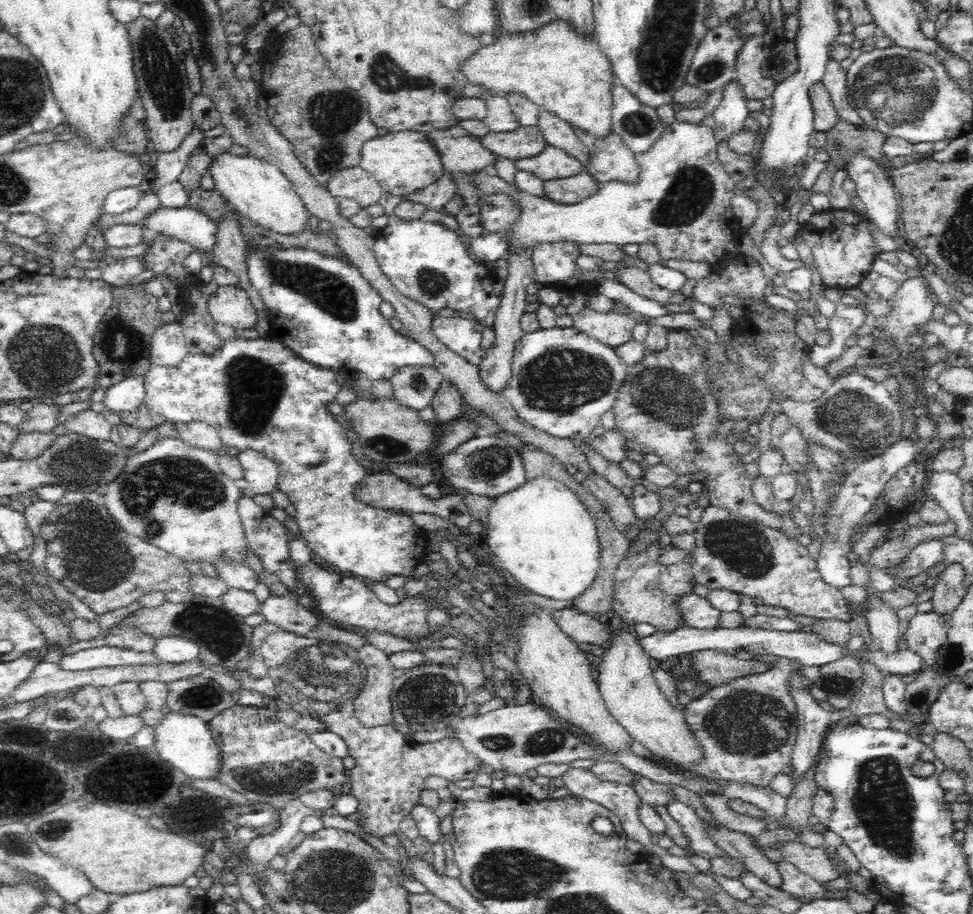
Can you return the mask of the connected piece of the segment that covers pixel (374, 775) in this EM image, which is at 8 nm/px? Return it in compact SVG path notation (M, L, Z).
M276 631L268 634L260 646L268 676L279 686L285 699L290 700L291 709L302 715L311 714L324 723L327 731L338 734L349 747L349 756L356 759L356 765L350 770L349 781L352 794L358 799L358 812L363 814L357 823L378 838L398 832L402 819L408 816L411 808L420 801L420 793L424 790L425 779L430 776L442 777L455 783L461 780L474 780L479 774L481 761L473 756L464 746L453 738L442 738L438 742L419 744L409 742L402 732L398 732L392 724L378 727L363 726L355 716L353 699L364 686L363 677L367 675L366 666L360 664L357 649L350 647L335 650L326 648L312 636L300 636L288 631Z

